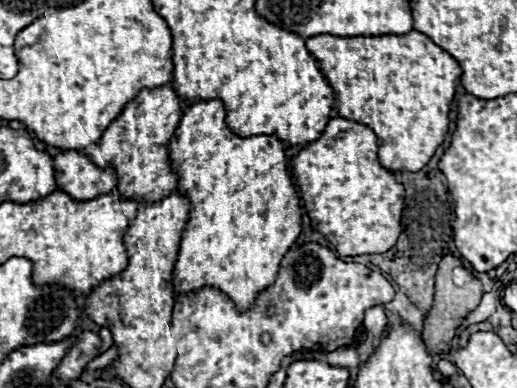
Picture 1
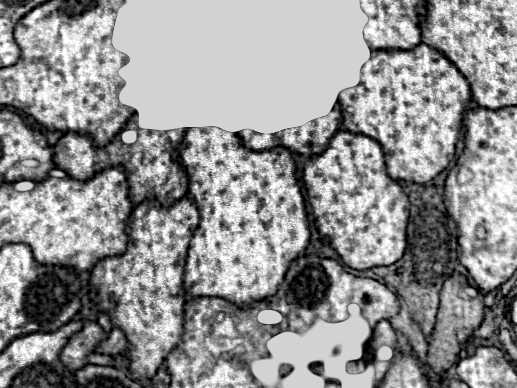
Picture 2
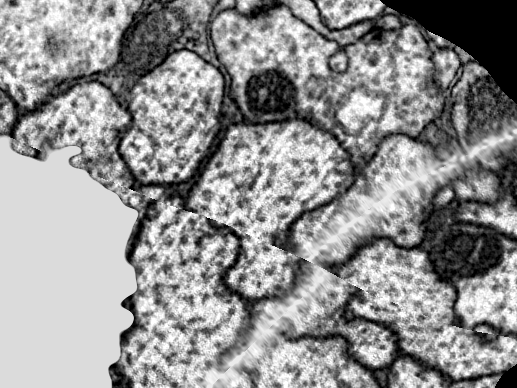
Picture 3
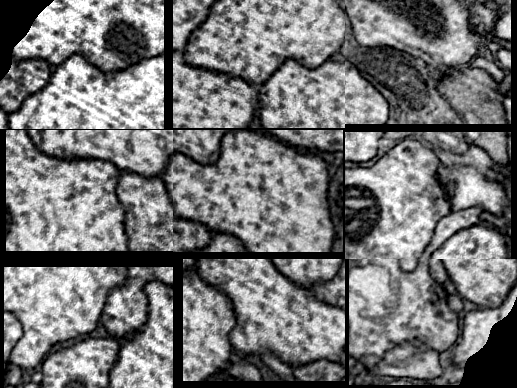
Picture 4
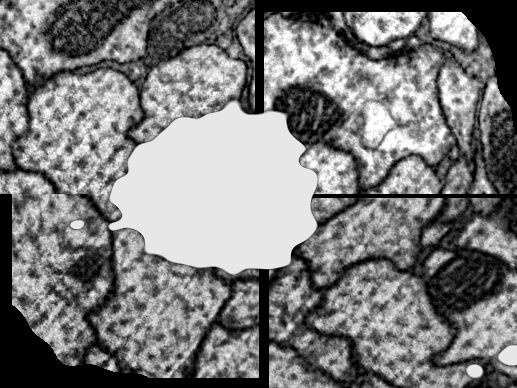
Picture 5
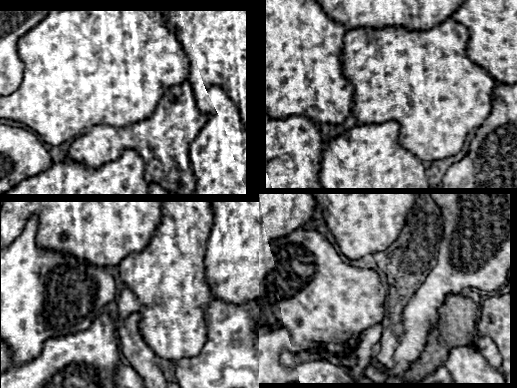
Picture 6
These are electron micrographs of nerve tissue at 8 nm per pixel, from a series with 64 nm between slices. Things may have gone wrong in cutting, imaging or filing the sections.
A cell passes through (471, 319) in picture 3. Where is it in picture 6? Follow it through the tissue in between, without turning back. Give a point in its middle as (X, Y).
(25, 295)

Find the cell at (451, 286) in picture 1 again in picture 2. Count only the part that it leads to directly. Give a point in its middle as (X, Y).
(462, 309)

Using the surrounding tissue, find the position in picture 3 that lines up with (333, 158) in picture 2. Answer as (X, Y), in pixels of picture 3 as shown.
(163, 170)

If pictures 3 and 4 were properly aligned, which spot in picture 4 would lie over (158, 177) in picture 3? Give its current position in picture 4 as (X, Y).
(262, 107)

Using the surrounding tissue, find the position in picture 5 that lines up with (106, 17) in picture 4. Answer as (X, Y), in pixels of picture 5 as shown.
(66, 283)

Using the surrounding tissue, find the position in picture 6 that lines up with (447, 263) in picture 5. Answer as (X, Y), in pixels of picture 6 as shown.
(92, 300)

